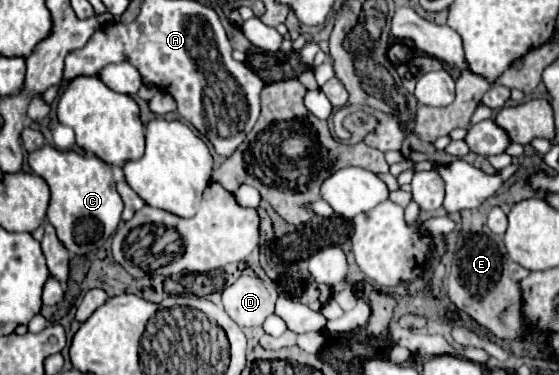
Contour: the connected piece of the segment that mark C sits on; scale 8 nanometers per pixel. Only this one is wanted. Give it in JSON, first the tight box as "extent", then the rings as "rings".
{"extent":[29,144,123,256],"rings":[[[49,144],[29,154],[29,166],[33,174],[41,176],[49,184],[51,200],[47,218],[55,226],[59,242],[77,256],[87,256],[101,248],[117,230],[123,212],[121,196],[117,194],[111,178],[111,166],[95,156],[85,158],[77,152],[59,152]]]}

